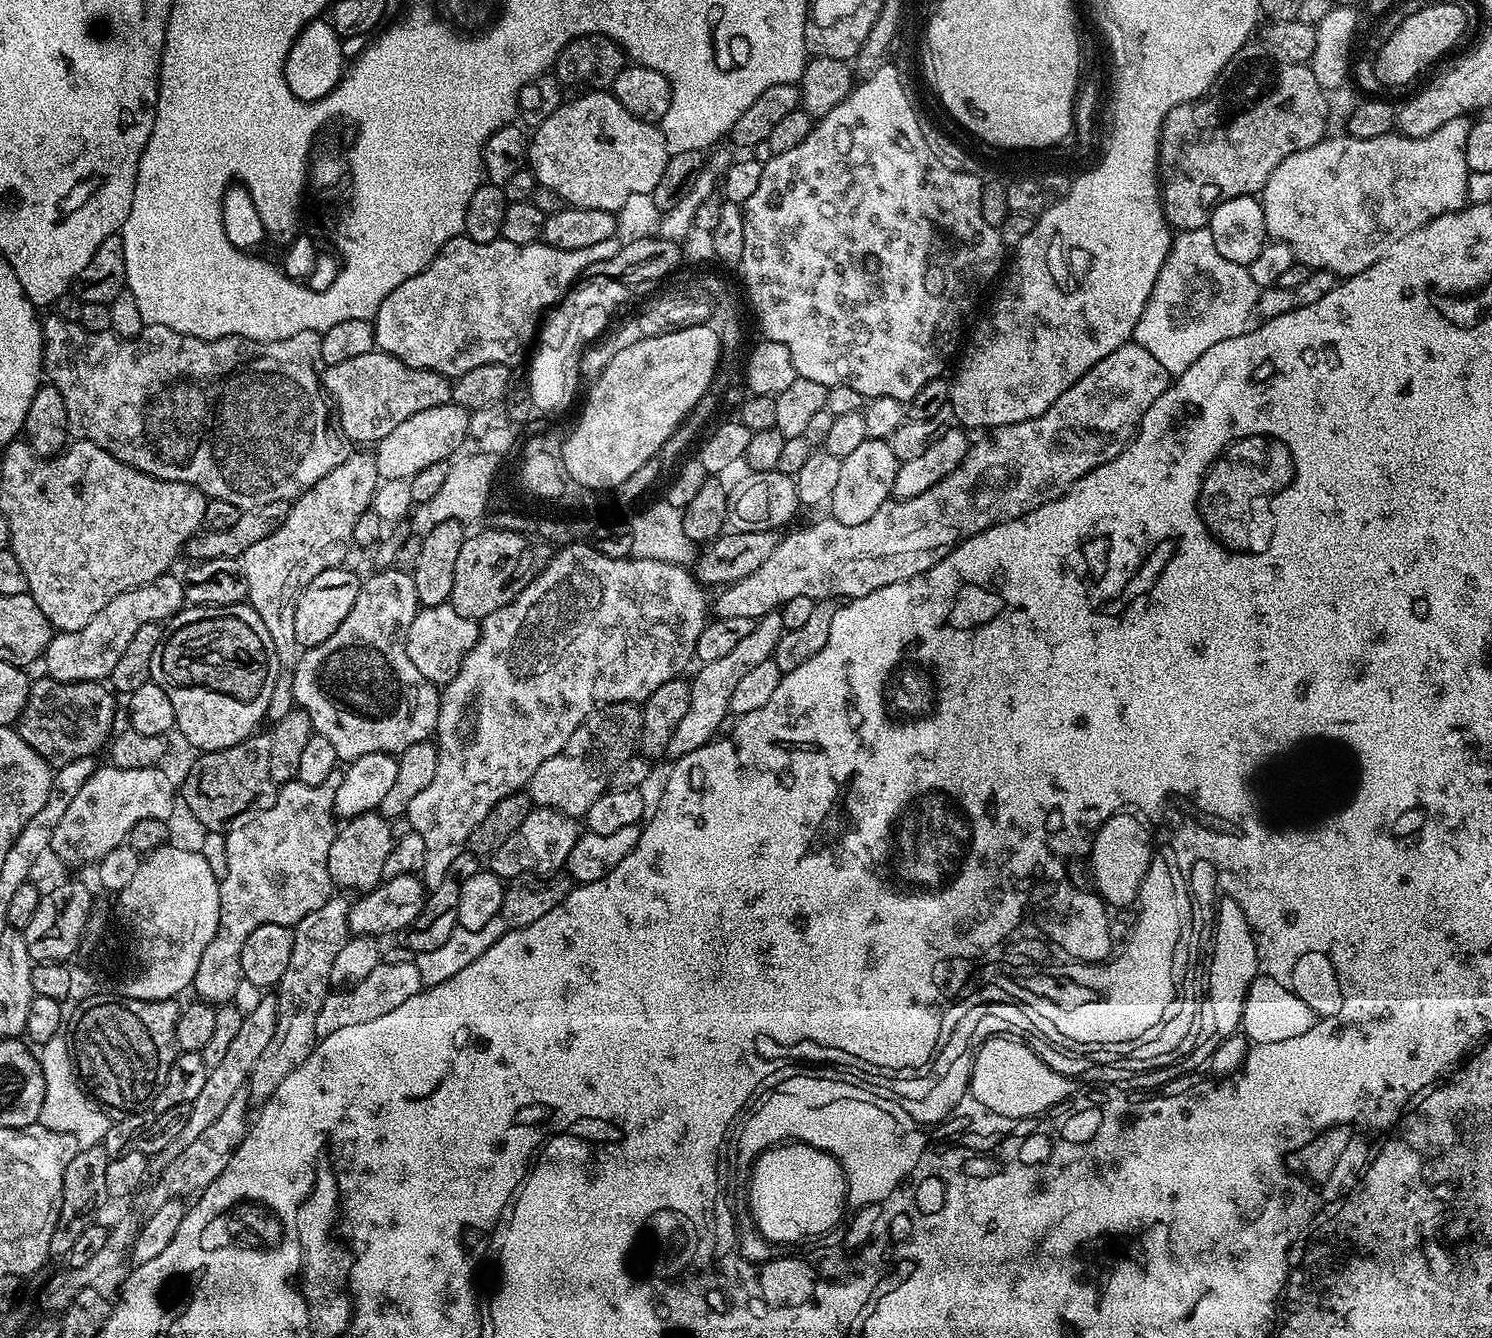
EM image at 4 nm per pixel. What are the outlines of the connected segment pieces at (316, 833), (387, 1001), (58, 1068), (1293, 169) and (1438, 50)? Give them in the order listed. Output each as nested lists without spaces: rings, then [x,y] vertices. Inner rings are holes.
[[[299,778],[281,784],[277,791],[280,793],[269,808],[227,829],[226,874],[218,880],[220,928],[202,952],[202,958],[198,958],[198,970],[192,979],[192,988],[201,1001],[224,1006],[233,999],[242,979],[242,946],[246,946],[246,938],[254,934],[258,926],[294,926],[306,918],[306,914],[333,899],[328,855],[338,827],[332,811],[336,785],[337,781],[332,778],[318,786],[306,786]]]
[[[406,962],[398,965],[377,966],[362,978],[362,982],[345,987],[343,990],[329,991],[322,1002],[322,1010],[318,1010],[318,1022],[314,1022],[317,1037],[323,1038],[334,1034],[334,1030],[342,1030],[346,1026],[358,1026],[362,1022],[371,1022],[373,1018],[382,1018],[382,1014],[390,1014],[397,1006],[402,1006],[406,998],[414,998],[414,994],[422,991],[420,975],[415,963]]]
[[[63,1035],[55,1036],[38,1048],[44,1079],[44,1101],[38,1123],[55,1132],[70,1134],[76,1140],[77,1149],[95,1148],[105,1143],[103,1140],[108,1136],[110,1116],[103,1107],[94,1103],[93,1097],[86,1091],[74,1063],[73,1049],[64,1039]]]
[[[1459,116],[1458,118],[1450,118],[1450,122],[1446,122],[1446,126],[1438,126],[1438,130],[1434,130],[1434,134],[1426,134],[1422,138],[1403,134],[1389,134],[1376,138],[1332,134],[1306,150],[1298,150],[1294,154],[1290,154],[1290,158],[1286,158],[1274,170],[1274,174],[1270,174],[1270,178],[1264,183],[1262,189],[1264,217],[1266,218],[1266,230],[1269,237],[1273,241],[1288,246],[1293,251],[1295,259],[1300,264],[1301,262],[1305,264],[1305,269],[1330,272],[1336,278],[1359,275],[1362,270],[1374,266],[1374,262],[1381,260],[1391,248],[1398,246],[1398,242],[1402,242],[1402,238],[1406,238],[1406,234],[1414,234],[1414,230],[1426,227],[1434,218],[1438,218],[1447,212],[1459,212],[1465,207],[1468,198],[1469,174],[1466,160],[1466,142],[1472,126],[1473,121],[1468,116]]]
[[[1428,4],[1410,13],[1377,50],[1377,78],[1392,88],[1410,83],[1419,72],[1426,71],[1435,60],[1442,59],[1463,38],[1467,24],[1467,14],[1456,4]]]

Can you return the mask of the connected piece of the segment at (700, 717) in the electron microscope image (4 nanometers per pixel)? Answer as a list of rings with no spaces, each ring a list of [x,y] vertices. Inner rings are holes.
[[[779,611],[768,612],[756,621],[756,628],[730,650],[730,654],[722,654],[714,662],[704,664],[701,672],[690,680],[690,706],[686,706],[686,714],[682,717],[682,722],[674,730],[666,749],[667,755],[672,758],[679,758],[698,750],[703,744],[709,743],[712,736],[720,728],[724,716],[729,715],[728,703],[730,702],[730,693],[734,690],[734,685],[746,675],[746,670],[758,666],[758,662],[769,659],[772,652],[778,646],[782,634],[786,629],[782,626],[782,618]]]

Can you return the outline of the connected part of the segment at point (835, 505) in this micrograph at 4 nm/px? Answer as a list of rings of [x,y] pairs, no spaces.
[[[866,439],[862,442],[840,461],[838,483],[834,485],[834,494],[830,501],[831,519],[846,526],[858,526],[858,522],[866,522],[866,518],[871,518],[874,510],[887,504],[892,496],[897,467],[898,461],[887,439]]]

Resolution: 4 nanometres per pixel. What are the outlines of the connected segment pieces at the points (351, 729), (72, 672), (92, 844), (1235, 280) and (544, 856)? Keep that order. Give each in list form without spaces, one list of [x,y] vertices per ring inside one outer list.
[[[384,570],[381,571],[379,575],[380,580],[374,581],[369,588],[367,585],[367,587],[361,591],[360,595],[357,596],[356,601],[352,603],[352,607],[344,613],[344,620],[338,626],[338,630],[334,630],[334,634],[330,634],[330,638],[326,638],[326,642],[304,650],[294,676],[293,698],[295,703],[308,712],[312,719],[312,727],[315,735],[326,738],[326,742],[330,742],[330,746],[334,746],[337,757],[344,762],[357,760],[366,754],[378,754],[379,752],[387,752],[389,754],[402,753],[410,746],[414,746],[418,742],[429,739],[429,737],[435,733],[436,723],[440,717],[441,689],[437,687],[437,685],[431,684],[426,678],[422,678],[422,674],[418,674],[418,670],[414,670],[414,666],[410,662],[408,653],[404,651],[402,643],[401,633],[408,629],[410,622],[418,611],[418,601],[413,577],[409,575],[409,573],[395,570]]]
[[[173,574],[159,576],[140,588],[131,588],[114,598],[82,630],[57,631],[42,657],[42,665],[53,681],[61,684],[77,684],[83,680],[104,682],[120,664],[126,646],[147,624],[160,624],[168,620],[183,604],[186,604],[186,584]]]
[[[115,766],[97,767],[94,775],[78,790],[74,802],[70,802],[66,814],[62,814],[62,822],[52,828],[52,843],[50,847],[58,858],[64,861],[65,865],[92,864],[95,865],[110,850],[114,850],[119,844],[125,843],[130,830],[138,822],[146,818],[156,820],[156,812],[148,812],[148,804],[160,804],[160,800],[168,800],[168,808],[173,809],[177,800],[177,793],[172,790],[172,780],[163,772],[163,767],[157,766],[148,769],[120,769]]]
[[[1195,228],[1185,232],[1177,231],[1172,237],[1172,249],[1168,252],[1166,262],[1162,262],[1162,270],[1158,270],[1158,278],[1154,282],[1154,290],[1150,290],[1150,298],[1142,310],[1142,318],[1132,331],[1132,340],[1147,350],[1158,363],[1166,369],[1169,377],[1181,376],[1210,346],[1218,346],[1226,338],[1234,338],[1247,333],[1250,327],[1252,312],[1257,311],[1262,289],[1255,284],[1249,269],[1238,262],[1230,262],[1222,258],[1218,250],[1214,250],[1214,238],[1207,228]]]
[[[533,807],[526,814],[522,826],[518,826],[518,830],[514,830],[514,834],[510,834],[510,838],[506,838],[506,842],[492,853],[490,871],[505,882],[515,876],[559,873],[567,865],[570,850],[574,850],[574,842],[578,842],[581,834],[577,817],[567,816],[553,808]]]

